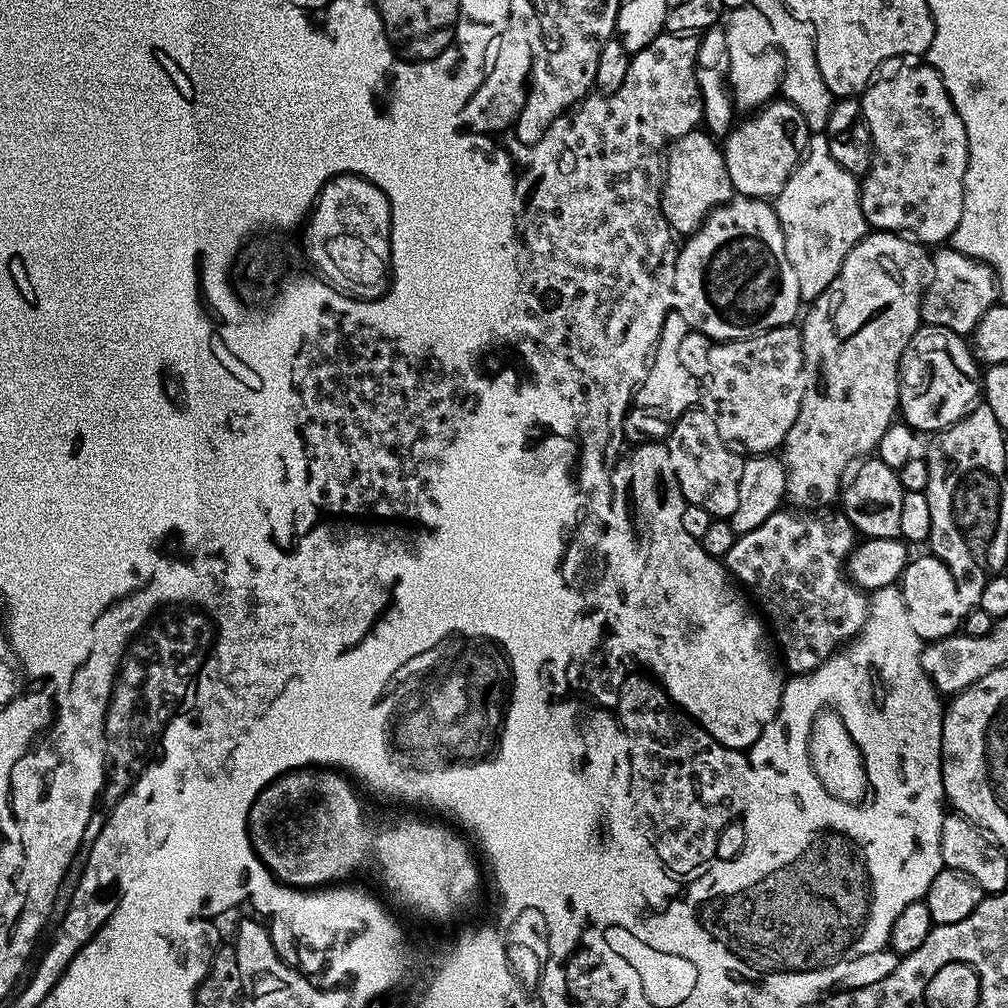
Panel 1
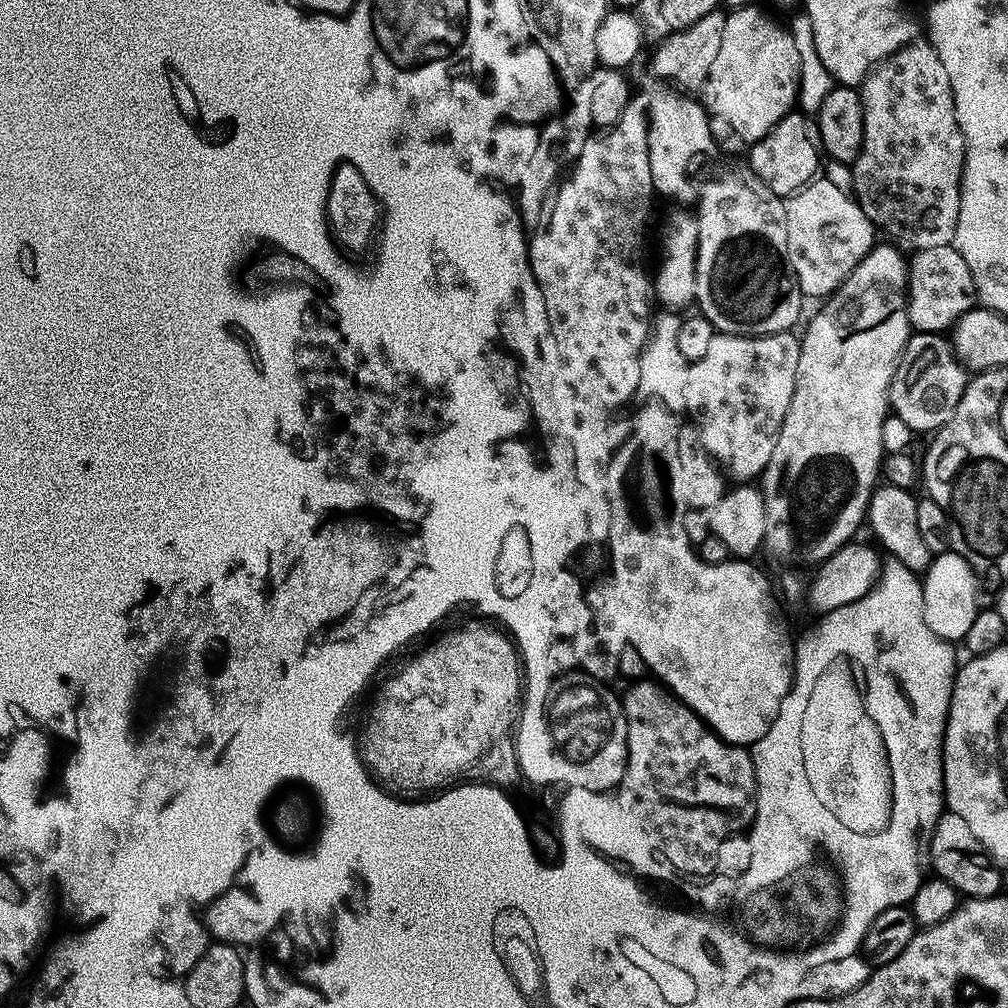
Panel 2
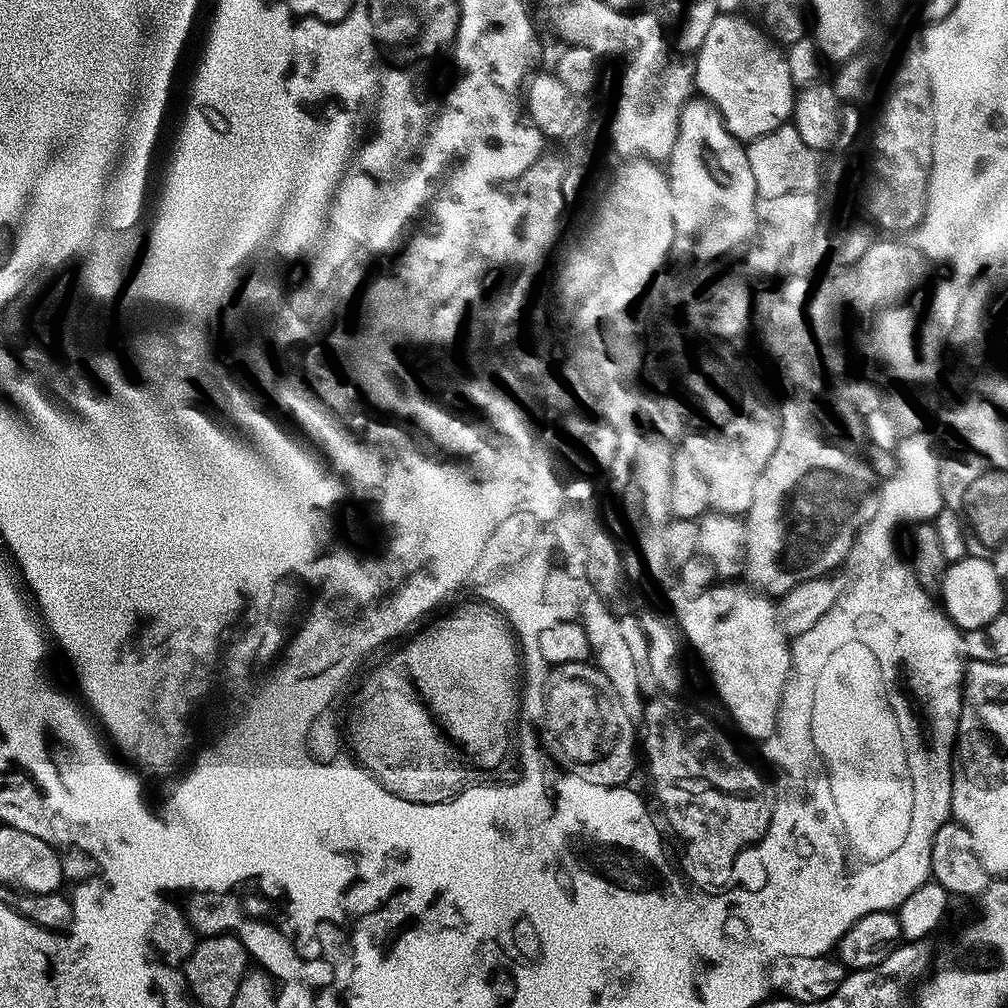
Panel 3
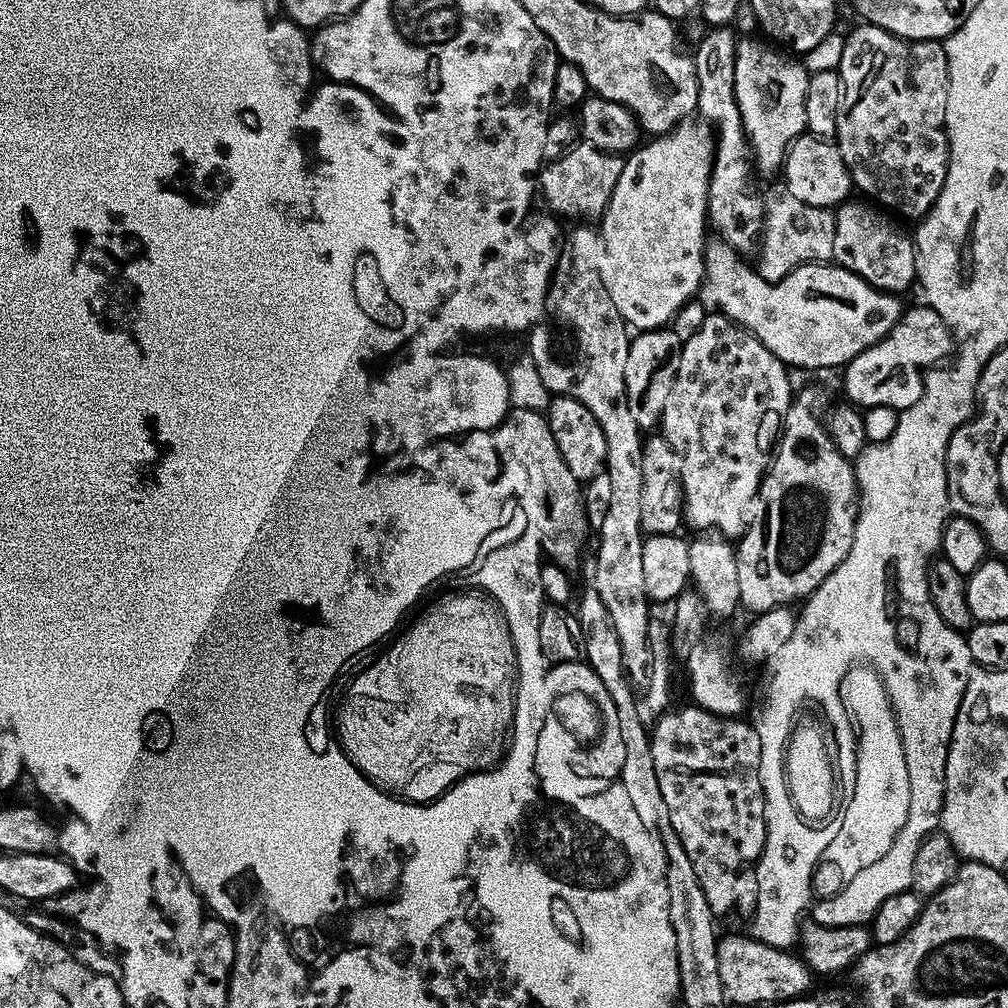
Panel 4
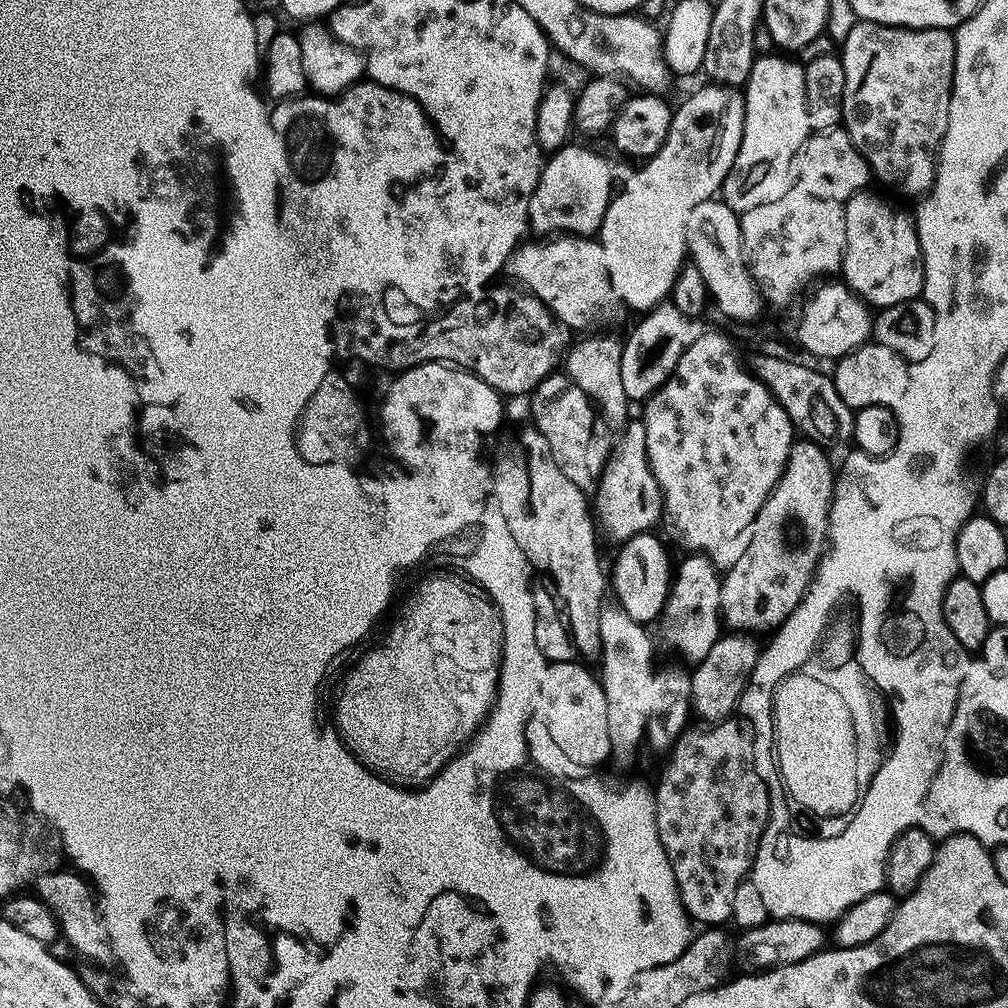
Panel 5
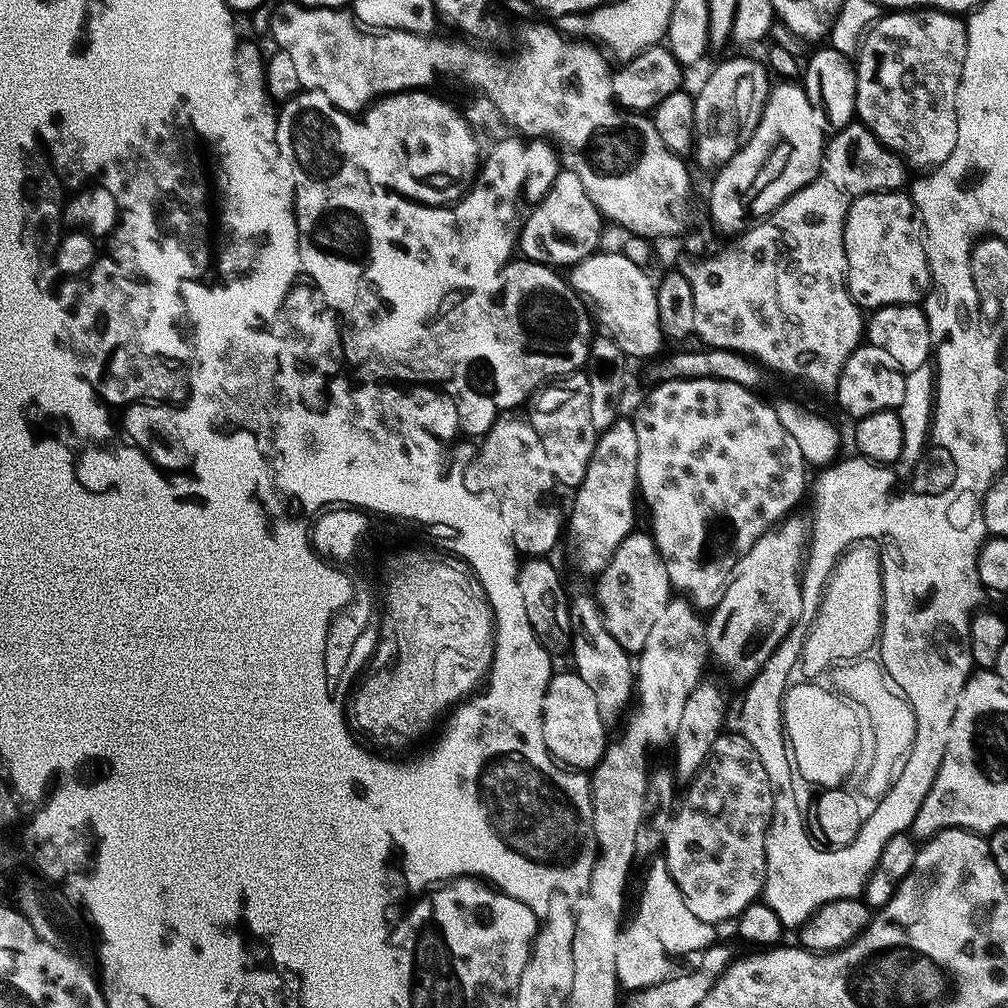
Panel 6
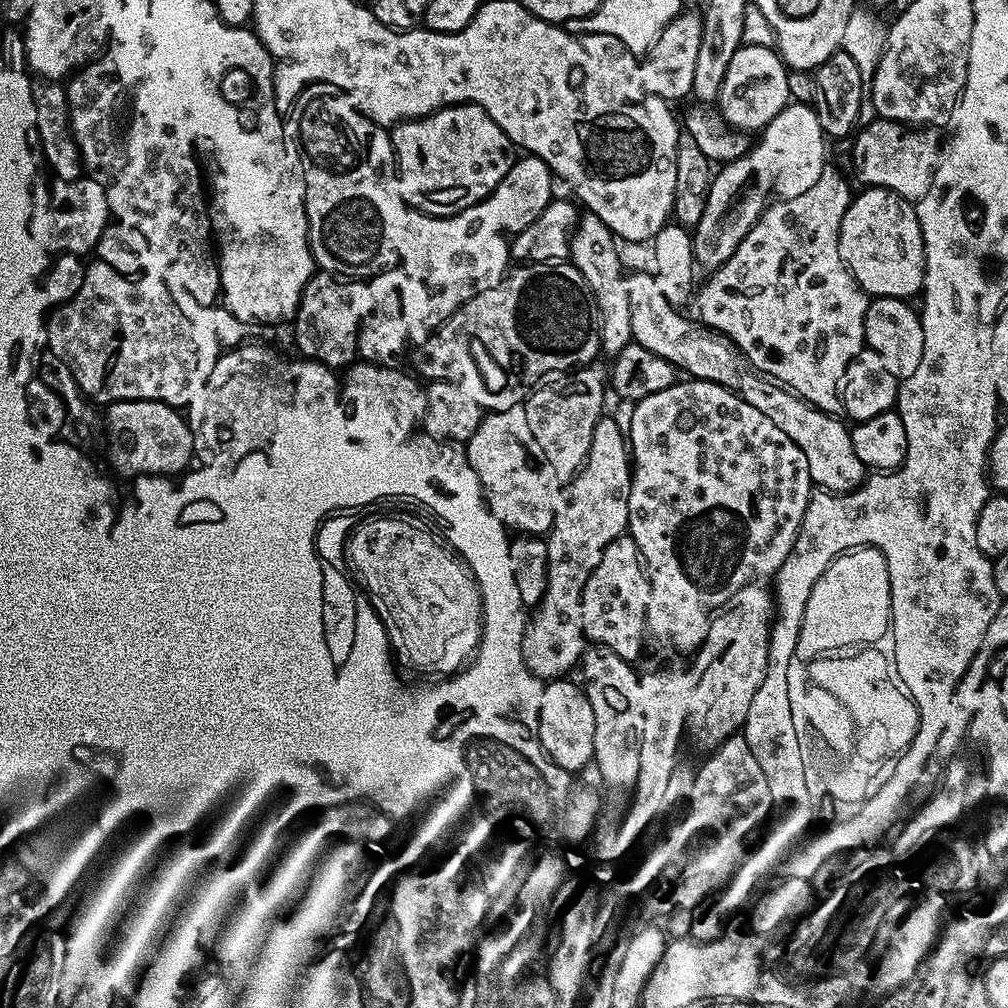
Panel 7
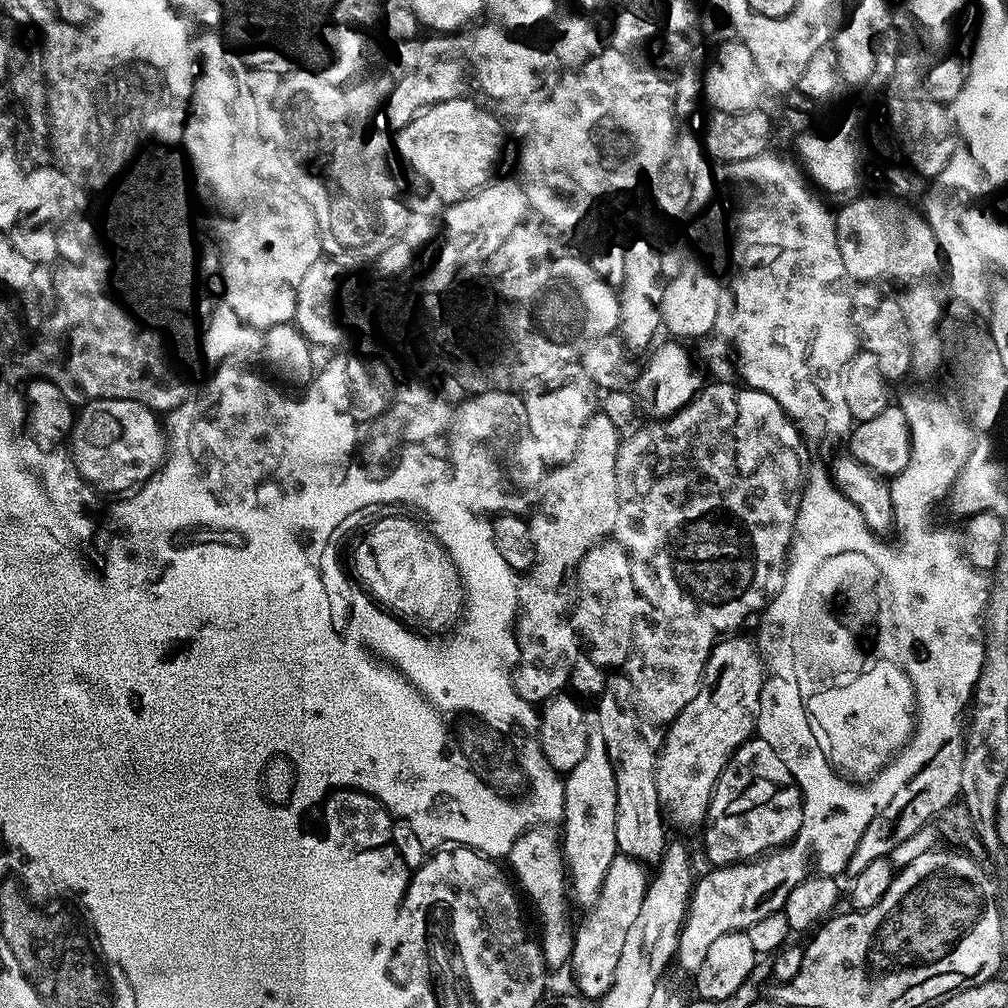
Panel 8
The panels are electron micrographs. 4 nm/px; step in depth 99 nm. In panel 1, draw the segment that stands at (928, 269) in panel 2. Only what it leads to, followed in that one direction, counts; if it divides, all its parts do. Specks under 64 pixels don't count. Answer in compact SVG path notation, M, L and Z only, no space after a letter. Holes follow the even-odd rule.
M944 246L931 257L930 275L926 280L922 301L922 320L925 324L946 326L957 334L975 333L978 322L998 300L996 273L989 264L970 258L958 249Z

